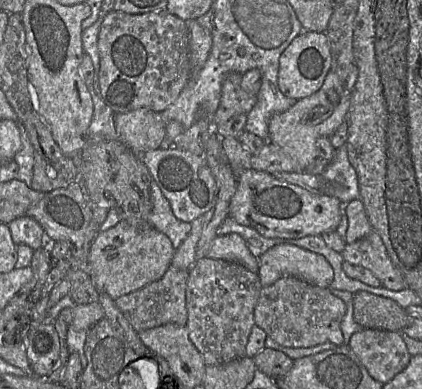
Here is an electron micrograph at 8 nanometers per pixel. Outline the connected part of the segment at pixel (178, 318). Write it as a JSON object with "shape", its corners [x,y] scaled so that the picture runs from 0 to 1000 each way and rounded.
{"shape":[[[403,681],[384,715],[334,743],[280,763],[273,781],[325,853],[391,833],[438,838],[445,825],[441,787],[445,712],[448,694],[422,692]]]}

